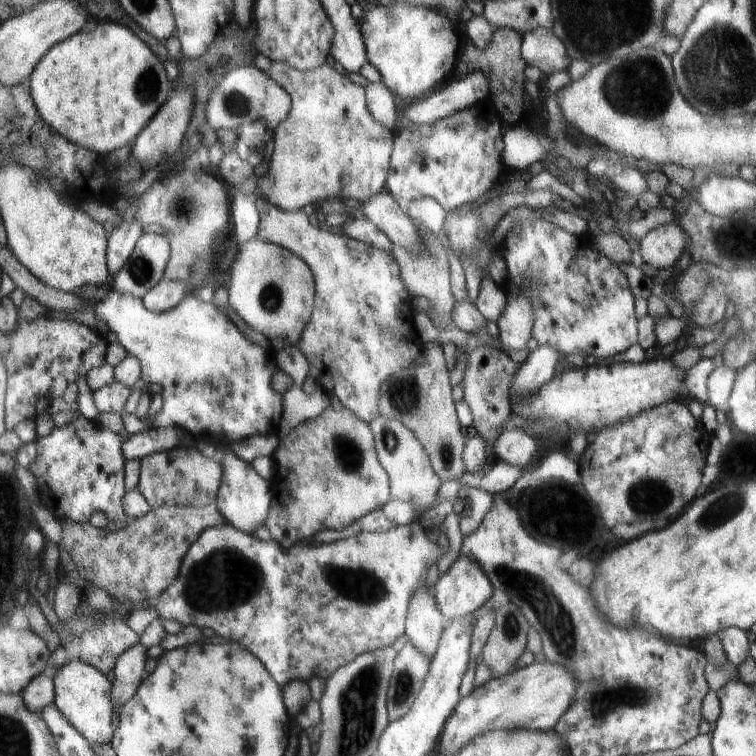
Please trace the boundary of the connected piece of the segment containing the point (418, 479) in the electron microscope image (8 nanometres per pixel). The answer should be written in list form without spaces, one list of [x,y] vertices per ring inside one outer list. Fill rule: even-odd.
[[[384,415],[370,421],[369,426],[375,432],[379,461],[383,463],[384,470],[387,470],[390,475],[392,499],[416,504],[420,513],[415,521],[422,522],[422,513],[436,506],[436,494],[441,479],[431,465],[428,448],[423,442],[422,435],[417,435],[398,419],[391,419]]]

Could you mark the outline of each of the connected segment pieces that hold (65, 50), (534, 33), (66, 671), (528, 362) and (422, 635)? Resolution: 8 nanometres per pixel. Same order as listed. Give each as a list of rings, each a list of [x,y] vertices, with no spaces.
[[[98,24],[94,36],[80,32],[56,46],[43,60],[30,84],[44,120],[68,140],[100,155],[126,144],[132,146],[140,130],[150,124],[148,120],[169,97],[164,66],[128,27],[118,24]]]
[[[535,26],[523,32],[522,39],[523,57],[530,66],[549,75],[570,69],[570,52],[554,30]]]
[[[76,658],[55,672],[57,686],[57,706],[68,717],[68,720],[84,735],[84,738],[94,744],[108,744],[114,740],[112,732],[112,714],[114,702],[111,698],[113,684],[100,671],[82,659]]]
[[[538,345],[528,353],[528,357],[522,363],[517,364],[516,374],[511,388],[511,400],[522,398],[535,393],[545,385],[556,372],[561,352],[550,345]]]
[[[422,586],[416,591],[415,597],[411,598],[411,604],[408,605],[407,633],[405,636],[422,654],[430,659],[430,664],[439,648],[439,640],[442,638],[445,624],[446,618],[438,608],[432,591],[429,592],[426,587]]]

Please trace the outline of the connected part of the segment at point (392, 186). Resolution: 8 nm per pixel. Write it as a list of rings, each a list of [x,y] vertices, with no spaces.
[[[488,100],[476,103],[472,110],[467,108],[457,112],[446,122],[440,122],[434,126],[408,122],[396,133],[387,185],[388,192],[405,212],[412,201],[430,197],[451,213],[462,205],[472,203],[474,198],[490,193],[500,178],[502,126]]]

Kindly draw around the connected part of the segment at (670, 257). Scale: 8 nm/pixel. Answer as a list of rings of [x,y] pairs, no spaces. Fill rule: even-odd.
[[[678,222],[658,226],[642,238],[640,254],[654,268],[673,268],[687,247],[687,236]]]

